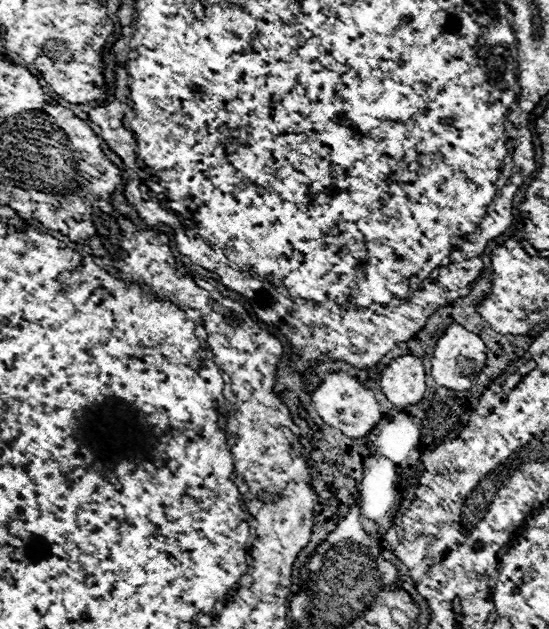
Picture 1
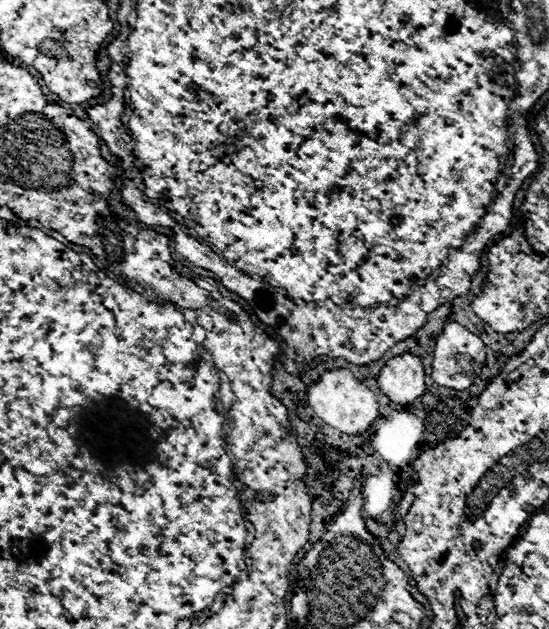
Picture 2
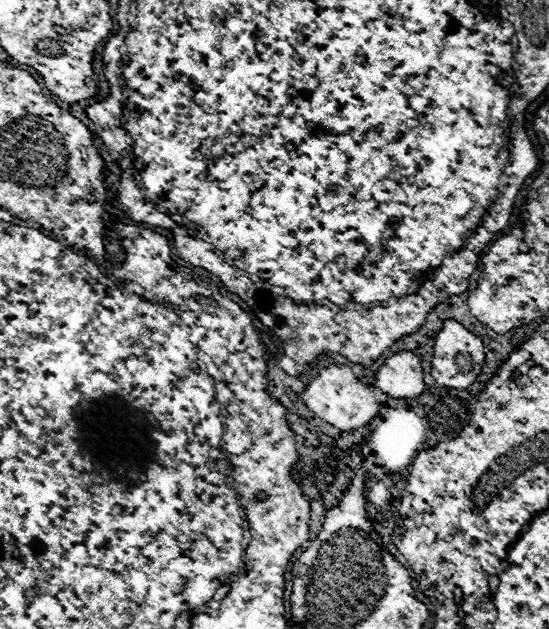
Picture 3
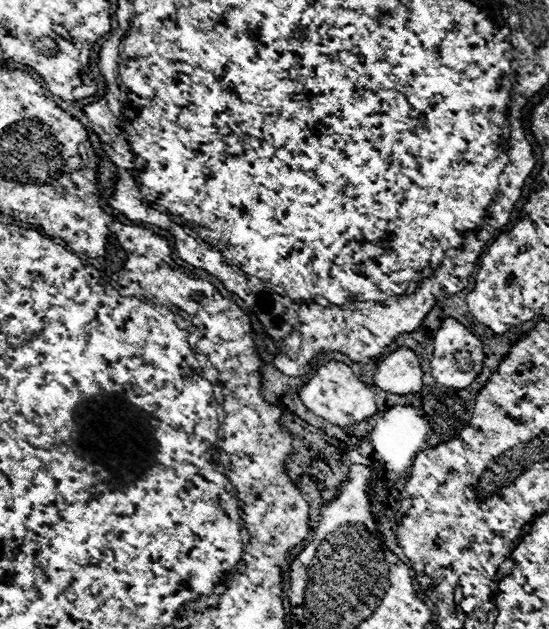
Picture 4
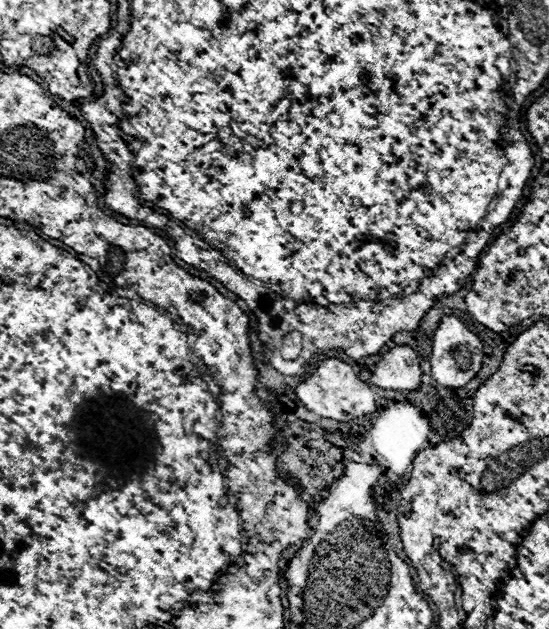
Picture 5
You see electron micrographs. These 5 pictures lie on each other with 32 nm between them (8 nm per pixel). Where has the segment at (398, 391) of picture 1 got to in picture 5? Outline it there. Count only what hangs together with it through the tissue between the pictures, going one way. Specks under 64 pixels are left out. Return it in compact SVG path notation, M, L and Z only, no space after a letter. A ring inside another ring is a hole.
M394 346L380 356L372 372L372 384L386 390L416 390L420 386L418 356L410 346Z

